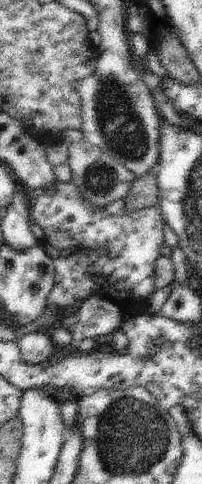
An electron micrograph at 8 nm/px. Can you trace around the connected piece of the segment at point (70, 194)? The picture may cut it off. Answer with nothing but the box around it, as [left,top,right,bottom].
[26,182,164,318]

